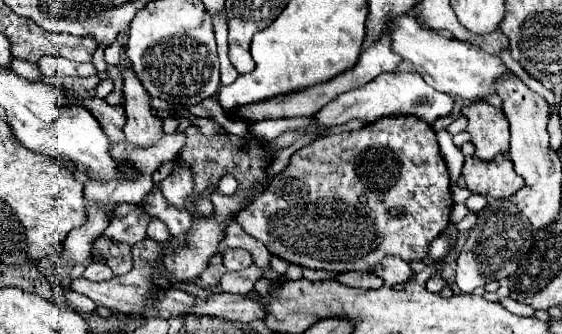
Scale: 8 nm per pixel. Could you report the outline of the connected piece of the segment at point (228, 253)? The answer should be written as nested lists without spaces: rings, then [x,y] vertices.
[[[227,248],[225,252],[223,252],[223,266],[227,268],[227,270],[245,270],[245,268],[249,268],[253,264],[253,260],[251,260],[251,256],[249,256],[249,252],[245,252],[245,250],[241,250],[241,248]]]

